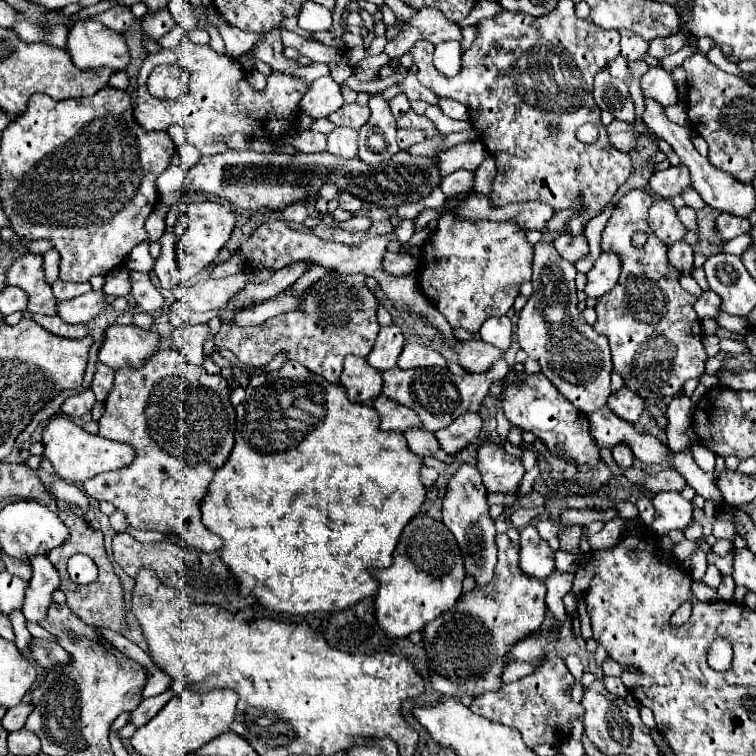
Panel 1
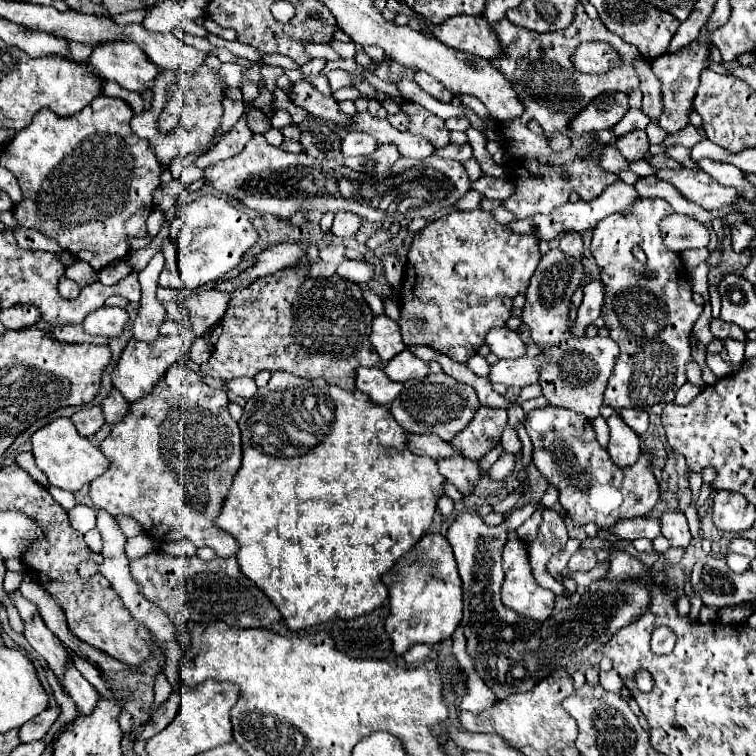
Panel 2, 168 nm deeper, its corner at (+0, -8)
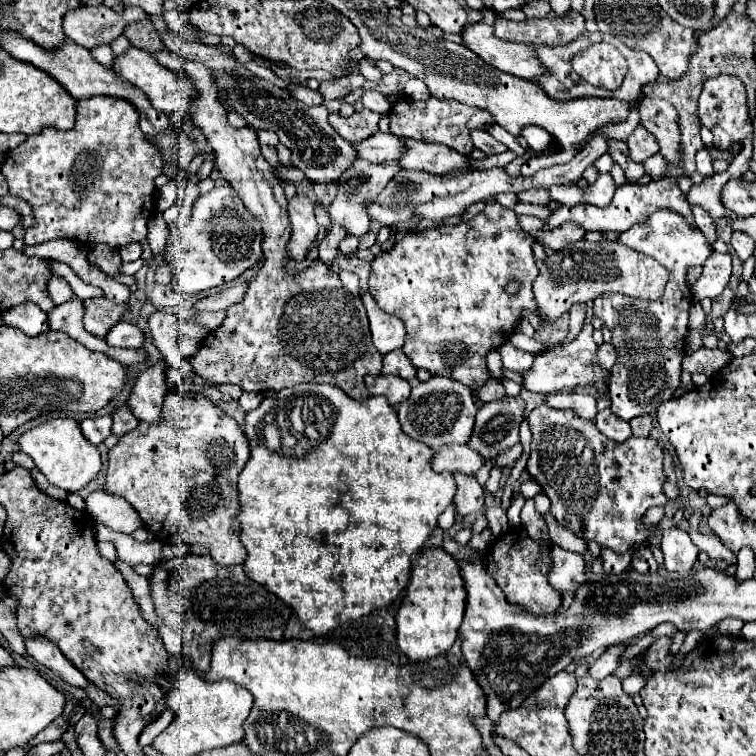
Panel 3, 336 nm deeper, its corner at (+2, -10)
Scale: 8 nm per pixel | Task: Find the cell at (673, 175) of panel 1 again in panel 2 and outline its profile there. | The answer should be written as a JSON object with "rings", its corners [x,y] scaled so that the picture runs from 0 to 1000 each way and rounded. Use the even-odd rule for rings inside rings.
{"rings":[[[901,222],[901,225],[869,225],[866,230],[874,238],[890,241],[909,265],[930,272],[933,278],[948,278],[954,272],[962,272],[985,262],[983,254],[978,254],[975,249],[954,246],[930,225],[919,228],[919,225]]]}

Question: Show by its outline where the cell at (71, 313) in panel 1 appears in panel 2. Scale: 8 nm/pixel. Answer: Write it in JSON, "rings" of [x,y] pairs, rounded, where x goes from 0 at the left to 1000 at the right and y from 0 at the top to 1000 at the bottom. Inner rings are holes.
{"rings":[[[136,405],[126,413],[120,413],[112,421],[110,431],[112,431],[112,439],[118,439],[118,442],[128,442],[128,444],[139,444],[139,447],[155,447],[155,444],[160,444],[168,426],[171,426],[168,410]]]}

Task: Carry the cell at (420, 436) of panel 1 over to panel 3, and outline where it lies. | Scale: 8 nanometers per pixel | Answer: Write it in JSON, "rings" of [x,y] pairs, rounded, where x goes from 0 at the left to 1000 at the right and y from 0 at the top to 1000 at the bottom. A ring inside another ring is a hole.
{"rings":[[[602,624],[604,651],[599,664],[604,667],[604,680],[618,683],[623,677],[631,677],[639,672],[639,643],[623,630],[623,627],[607,627]]]}

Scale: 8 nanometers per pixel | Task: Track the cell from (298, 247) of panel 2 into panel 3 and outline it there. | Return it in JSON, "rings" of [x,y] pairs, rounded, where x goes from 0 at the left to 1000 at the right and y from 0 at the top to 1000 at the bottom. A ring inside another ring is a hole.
{"rings":[[[327,376],[300,381],[295,386],[290,386],[290,389],[279,389],[274,394],[261,397],[258,407],[261,410],[300,410],[306,402],[316,399],[324,392],[324,384],[327,384]]]}

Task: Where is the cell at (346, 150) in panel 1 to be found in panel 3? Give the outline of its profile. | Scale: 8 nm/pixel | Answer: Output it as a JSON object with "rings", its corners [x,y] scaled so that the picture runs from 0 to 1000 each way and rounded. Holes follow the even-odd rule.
{"rings":[[[499,175],[491,183],[483,183],[472,190],[467,190],[467,196],[470,196],[475,209],[493,214],[493,217],[501,217],[501,214],[509,214],[509,212],[528,212],[533,188],[522,177]]]}

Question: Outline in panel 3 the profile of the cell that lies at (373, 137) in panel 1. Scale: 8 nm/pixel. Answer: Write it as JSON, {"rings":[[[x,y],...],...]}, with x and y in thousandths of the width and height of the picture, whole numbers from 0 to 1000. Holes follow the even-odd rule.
{"rings":[[[520,212],[504,214],[504,217],[485,217],[485,214],[467,214],[464,222],[459,222],[451,235],[448,235],[448,246],[446,246],[446,259],[438,267],[435,283],[443,294],[454,296],[456,304],[462,304],[470,312],[480,312],[488,304],[488,288],[485,280],[480,278],[480,267],[485,267],[488,262],[493,262],[496,257],[501,257],[501,251],[507,251],[507,246],[525,230],[528,217]]]}

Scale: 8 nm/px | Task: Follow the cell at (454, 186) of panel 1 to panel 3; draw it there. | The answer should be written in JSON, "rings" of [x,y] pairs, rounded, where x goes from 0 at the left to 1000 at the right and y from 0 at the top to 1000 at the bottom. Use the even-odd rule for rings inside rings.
{"rings":[[[694,251],[694,254],[684,257],[684,265],[687,267],[700,267],[700,270],[721,270],[729,262],[726,262],[724,251]]]}

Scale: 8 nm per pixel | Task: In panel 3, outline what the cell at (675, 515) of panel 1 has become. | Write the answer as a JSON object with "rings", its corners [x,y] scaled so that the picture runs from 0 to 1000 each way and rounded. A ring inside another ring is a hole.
{"rings":[[[898,698],[877,701],[874,728],[880,733],[880,751],[885,757],[909,757],[922,743],[922,722],[914,717],[911,706]]]}

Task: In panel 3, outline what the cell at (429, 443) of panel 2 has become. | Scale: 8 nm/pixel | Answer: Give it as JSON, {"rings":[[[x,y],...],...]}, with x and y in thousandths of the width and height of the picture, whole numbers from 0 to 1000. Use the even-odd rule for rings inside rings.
{"rings":[[[597,587],[583,590],[570,606],[575,624],[612,624],[612,627],[628,627],[639,616],[639,606],[634,598],[623,595],[618,587]]]}

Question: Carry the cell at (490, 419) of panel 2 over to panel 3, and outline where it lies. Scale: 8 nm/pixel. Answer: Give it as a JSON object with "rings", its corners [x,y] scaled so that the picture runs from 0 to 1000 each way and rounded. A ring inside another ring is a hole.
{"rings":[[[665,524],[639,534],[631,545],[626,574],[618,585],[642,608],[655,608],[660,598],[687,585],[687,561],[694,532],[684,524]]]}

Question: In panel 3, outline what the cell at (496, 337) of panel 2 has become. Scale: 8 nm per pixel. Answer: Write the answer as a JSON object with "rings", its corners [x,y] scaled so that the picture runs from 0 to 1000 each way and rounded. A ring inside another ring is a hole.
{"rings":[[[668,452],[663,460],[657,460],[657,466],[663,468],[665,484],[668,484],[668,487],[673,487],[673,489],[692,492],[692,489],[702,487],[705,468],[700,468],[700,466],[694,466],[694,463],[681,460],[676,452]]]}

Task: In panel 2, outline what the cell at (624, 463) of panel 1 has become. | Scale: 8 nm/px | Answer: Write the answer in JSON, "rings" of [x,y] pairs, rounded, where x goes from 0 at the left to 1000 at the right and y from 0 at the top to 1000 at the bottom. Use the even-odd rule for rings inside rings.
{"rings":[[[808,548],[803,553],[803,563],[806,563],[806,590],[803,598],[808,603],[808,608],[816,616],[832,616],[843,611],[843,603],[848,598],[848,582],[845,577],[821,556],[819,548]]]}

